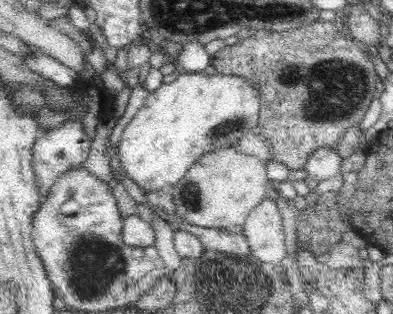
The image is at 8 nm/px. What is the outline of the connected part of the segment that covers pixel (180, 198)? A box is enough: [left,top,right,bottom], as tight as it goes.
[170,147,271,229]

